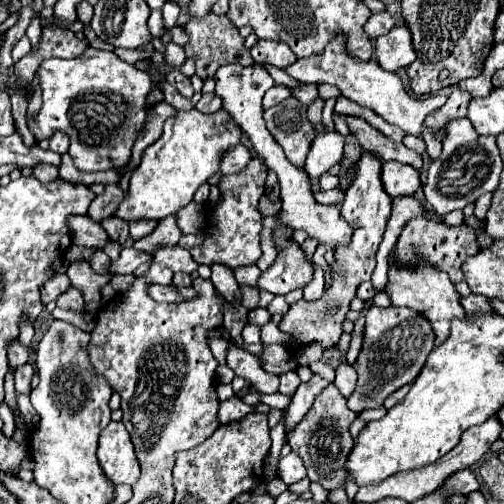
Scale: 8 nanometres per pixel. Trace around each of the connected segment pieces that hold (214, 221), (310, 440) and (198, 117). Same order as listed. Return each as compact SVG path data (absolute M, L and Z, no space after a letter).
M253 157L253 161L247 165L247 169L239 175L223 175L219 181L221 189L221 201L217 207L211 207L207 211L207 239L201 247L193 247L191 255L197 263L225 263L227 267L235 269L241 265L253 265L261 257L259 247L259 233L261 233L261 213L257 211L259 197L265 191L265 177L267 177L267 165L263 165L261 157Z
M329 385L323 389L323 393L319 393L303 421L299 421L299 425L295 425L295 429L287 433L287 443L303 459L311 481L321 483L325 489L337 489L343 485L345 459L353 447L349 427L357 417L357 413L351 413L351 409L347 409L347 399L339 393L339 389L335 385Z
M195 107L189 111L177 111L165 121L163 135L145 149L141 163L129 181L129 195L121 201L115 217L123 221L143 217L159 221L167 215L177 213L193 201L195 191L207 183L209 177L219 173L225 149L239 145L241 137L243 131L223 109L213 115L199 113Z

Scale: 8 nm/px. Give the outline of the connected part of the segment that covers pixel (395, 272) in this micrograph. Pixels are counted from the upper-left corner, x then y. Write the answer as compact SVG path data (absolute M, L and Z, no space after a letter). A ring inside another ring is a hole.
M393 253L389 255L389 283L385 289L393 301L395 307L409 307L415 309L417 313L423 313L427 321L431 321L433 333L435 333L435 347L439 347L447 335L449 335L449 325L453 317L465 317L465 309L461 307L461 295L457 293L455 285L449 281L447 273L435 271L433 267L419 267L419 269L397 269L393 265Z

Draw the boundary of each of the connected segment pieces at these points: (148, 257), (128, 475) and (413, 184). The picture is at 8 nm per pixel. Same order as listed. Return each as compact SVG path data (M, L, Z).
M131 247L131 249L121 251L121 257L111 263L109 271L125 275L125 273L133 273L143 263L153 263L153 253L139 253L137 249Z
M111 421L103 429L99 437L97 459L113 485L135 485L139 481L139 461L135 457L131 437L121 421Z
M385 161L381 169L381 181L385 191L391 197L413 195L421 187L421 175L411 169L411 165L403 165L397 161Z

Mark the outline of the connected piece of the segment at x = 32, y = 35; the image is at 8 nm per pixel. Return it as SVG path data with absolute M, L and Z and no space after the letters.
M33 17L31 19L31 25L27 27L27 37L31 41L31 47L37 49L39 41L41 41L41 31L43 31L43 25L41 25L41 19L39 17Z

